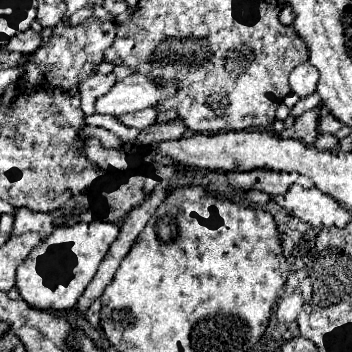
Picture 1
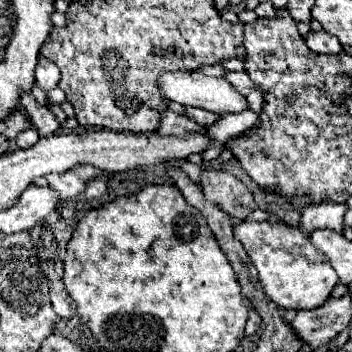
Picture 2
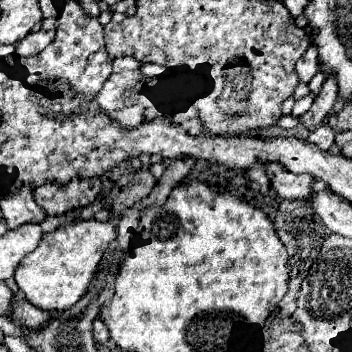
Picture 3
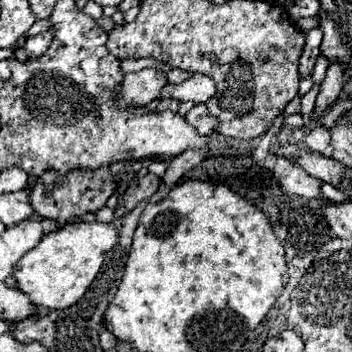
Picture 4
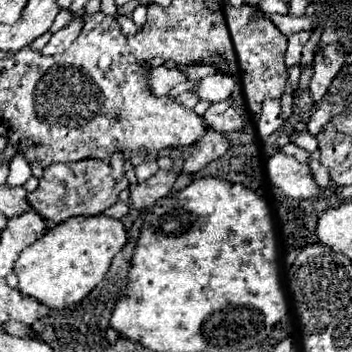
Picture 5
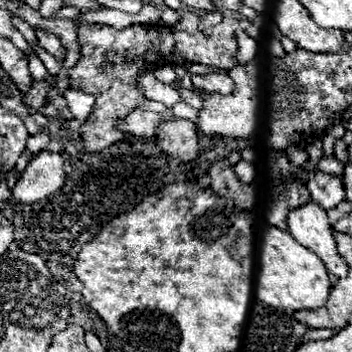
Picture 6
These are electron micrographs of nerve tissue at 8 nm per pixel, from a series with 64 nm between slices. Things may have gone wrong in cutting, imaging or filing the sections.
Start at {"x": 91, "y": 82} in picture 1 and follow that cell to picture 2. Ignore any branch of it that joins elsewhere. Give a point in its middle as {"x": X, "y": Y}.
{"x": 255, "y": 95}

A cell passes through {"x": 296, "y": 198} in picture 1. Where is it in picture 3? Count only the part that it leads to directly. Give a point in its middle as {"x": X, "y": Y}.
{"x": 340, "y": 219}

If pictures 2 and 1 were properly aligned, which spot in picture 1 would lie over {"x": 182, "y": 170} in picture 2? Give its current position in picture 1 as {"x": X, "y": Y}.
{"x": 169, "y": 170}

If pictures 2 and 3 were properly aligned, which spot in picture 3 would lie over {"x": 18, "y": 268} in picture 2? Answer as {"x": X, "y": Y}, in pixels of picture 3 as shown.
{"x": 333, "y": 268}

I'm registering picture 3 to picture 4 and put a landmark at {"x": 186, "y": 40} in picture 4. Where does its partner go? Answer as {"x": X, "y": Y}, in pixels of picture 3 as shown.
{"x": 183, "y": 42}

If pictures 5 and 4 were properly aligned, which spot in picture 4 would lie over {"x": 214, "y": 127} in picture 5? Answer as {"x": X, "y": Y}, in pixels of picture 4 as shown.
{"x": 201, "y": 130}

